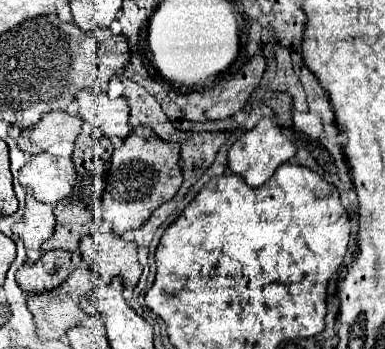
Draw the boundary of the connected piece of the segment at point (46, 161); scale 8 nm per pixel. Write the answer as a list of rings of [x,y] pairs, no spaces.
[[[49,153],[33,155],[31,163],[19,171],[19,183],[31,189],[37,201],[49,205],[55,205],[71,195],[75,177],[77,171],[71,159]]]

